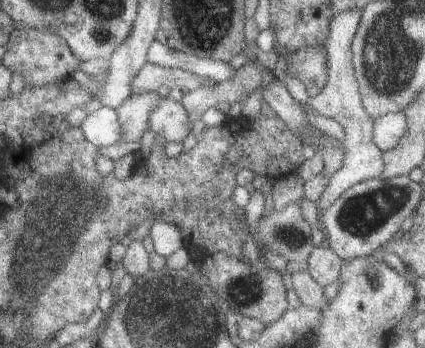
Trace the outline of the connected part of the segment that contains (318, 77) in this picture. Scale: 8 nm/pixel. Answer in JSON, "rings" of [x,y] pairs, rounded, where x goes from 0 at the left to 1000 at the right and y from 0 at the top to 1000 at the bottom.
{"rings":[[[762,132],[689,149],[668,195],[682,218],[704,224],[722,250],[727,273],[741,279],[760,259],[769,233],[769,161]]]}

